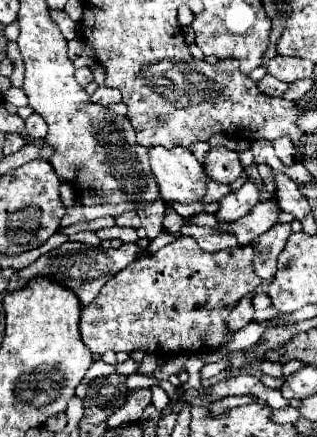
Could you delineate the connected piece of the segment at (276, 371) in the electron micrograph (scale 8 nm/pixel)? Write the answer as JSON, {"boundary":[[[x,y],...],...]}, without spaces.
{"boundary":[[[263,360],[260,369],[263,374],[271,377],[280,378],[282,377],[282,363],[274,363],[271,361]]]}

